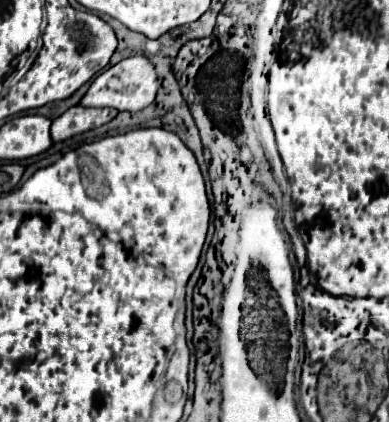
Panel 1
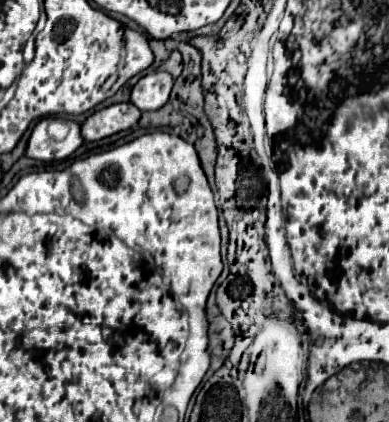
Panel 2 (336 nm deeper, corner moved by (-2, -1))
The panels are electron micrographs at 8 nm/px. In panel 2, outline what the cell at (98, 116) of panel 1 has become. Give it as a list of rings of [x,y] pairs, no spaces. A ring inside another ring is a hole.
[[[131,102],[113,104],[113,106],[107,106],[107,108],[91,114],[83,122],[81,134],[89,142],[101,140],[101,138],[113,136],[117,132],[129,130],[131,126],[135,126],[139,122],[139,118],[141,118],[141,112],[135,104],[131,104]]]

